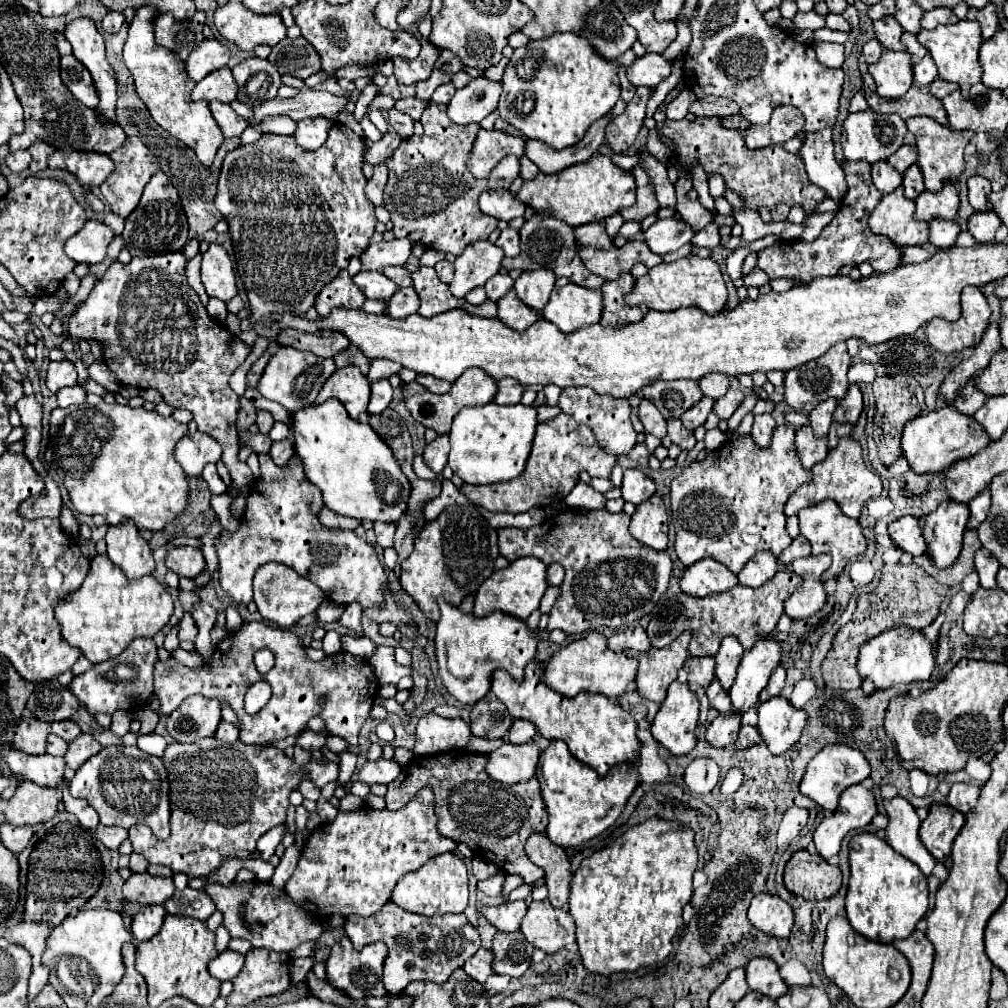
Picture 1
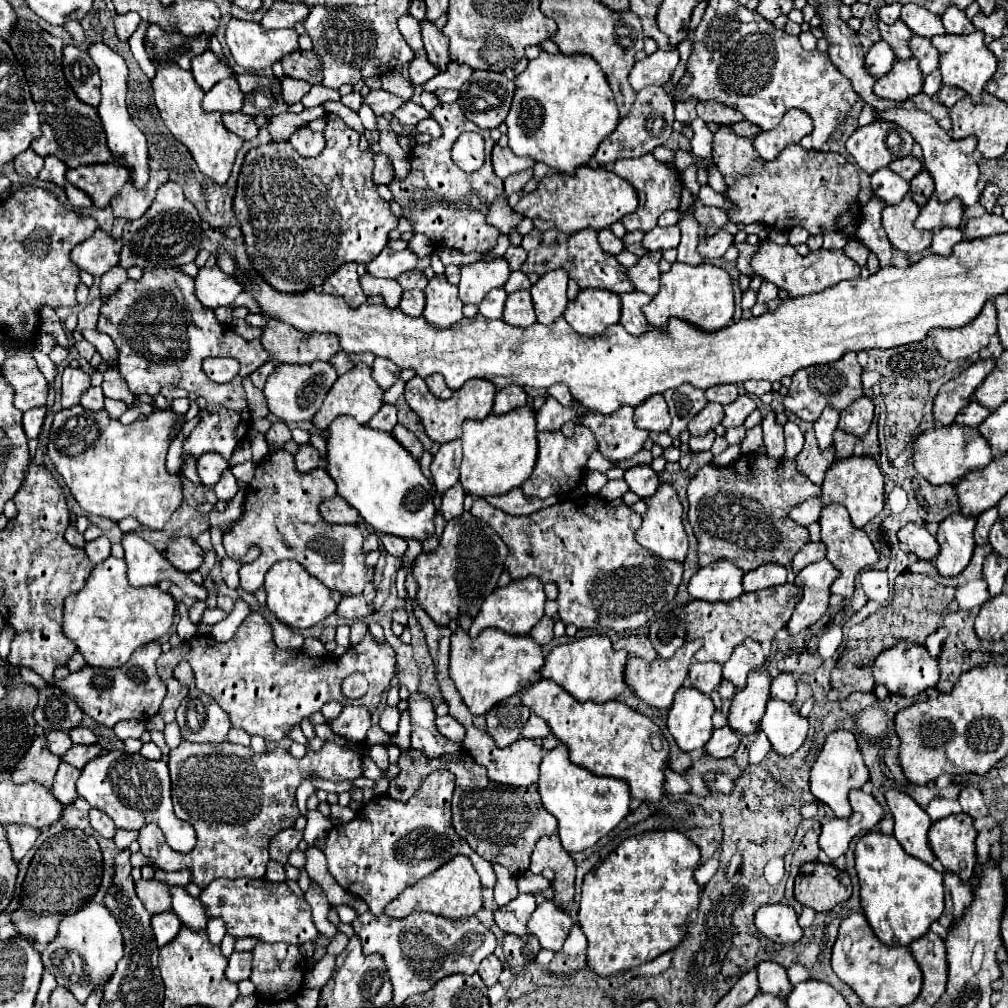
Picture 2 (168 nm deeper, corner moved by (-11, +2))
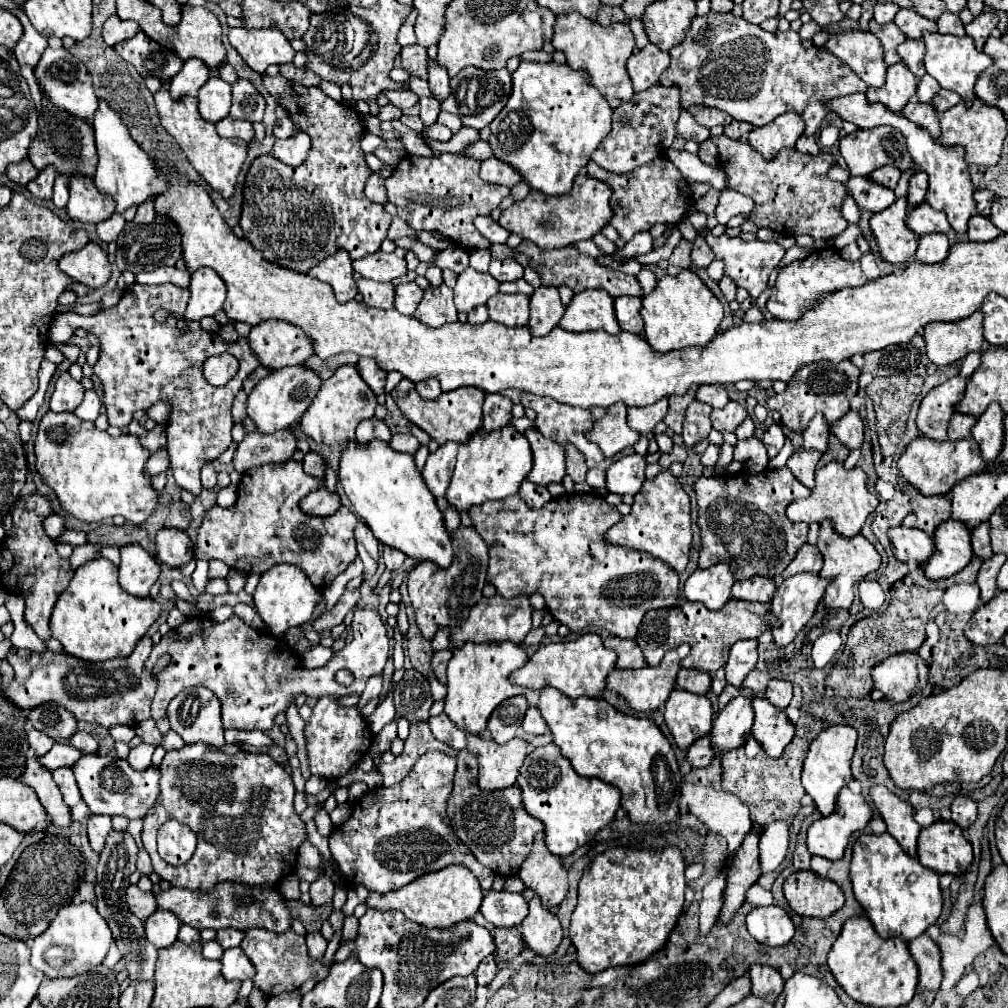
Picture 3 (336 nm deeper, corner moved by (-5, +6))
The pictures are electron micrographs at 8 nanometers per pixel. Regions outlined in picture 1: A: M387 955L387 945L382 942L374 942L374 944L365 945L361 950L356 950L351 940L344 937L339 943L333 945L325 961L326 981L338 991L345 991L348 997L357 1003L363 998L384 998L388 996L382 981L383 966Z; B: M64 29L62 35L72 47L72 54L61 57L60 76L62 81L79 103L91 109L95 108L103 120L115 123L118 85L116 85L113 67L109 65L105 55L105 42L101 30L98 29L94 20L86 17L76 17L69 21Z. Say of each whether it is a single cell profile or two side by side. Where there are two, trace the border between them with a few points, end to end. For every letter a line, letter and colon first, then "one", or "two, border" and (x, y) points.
A: one
B: two, border (71, 55), (85, 67), (92, 77), (92, 82), (99, 99), (99, 104), (94, 107)

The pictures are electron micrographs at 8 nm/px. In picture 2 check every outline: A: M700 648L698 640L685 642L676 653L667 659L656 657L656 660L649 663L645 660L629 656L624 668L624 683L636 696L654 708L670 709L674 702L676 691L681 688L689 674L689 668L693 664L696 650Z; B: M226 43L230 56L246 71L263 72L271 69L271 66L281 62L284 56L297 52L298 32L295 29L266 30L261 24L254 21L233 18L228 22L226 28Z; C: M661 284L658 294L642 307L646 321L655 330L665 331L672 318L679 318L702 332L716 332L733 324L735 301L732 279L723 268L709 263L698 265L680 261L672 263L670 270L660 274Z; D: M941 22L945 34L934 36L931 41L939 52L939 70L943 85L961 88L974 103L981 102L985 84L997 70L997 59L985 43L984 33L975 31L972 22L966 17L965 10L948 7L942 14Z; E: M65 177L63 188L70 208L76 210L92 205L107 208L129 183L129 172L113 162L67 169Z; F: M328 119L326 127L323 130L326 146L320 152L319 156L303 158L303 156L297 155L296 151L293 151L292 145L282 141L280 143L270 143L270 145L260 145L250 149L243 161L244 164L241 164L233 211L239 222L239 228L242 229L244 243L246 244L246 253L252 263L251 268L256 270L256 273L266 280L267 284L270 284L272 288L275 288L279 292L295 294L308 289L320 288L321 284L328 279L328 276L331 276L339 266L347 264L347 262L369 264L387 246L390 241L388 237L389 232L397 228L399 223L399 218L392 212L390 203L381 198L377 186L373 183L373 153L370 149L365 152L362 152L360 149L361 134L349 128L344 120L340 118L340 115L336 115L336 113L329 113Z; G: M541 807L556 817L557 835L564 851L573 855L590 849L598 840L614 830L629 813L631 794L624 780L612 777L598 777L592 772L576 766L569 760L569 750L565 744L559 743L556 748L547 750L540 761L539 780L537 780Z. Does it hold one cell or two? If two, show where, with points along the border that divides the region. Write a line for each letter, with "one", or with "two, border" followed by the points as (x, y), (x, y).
A: one
B: one
C: one
D: two, border (975, 31), (967, 34), (945, 33)
E: two, border (66, 181), (81, 189), (93, 204)
F: one
G: one

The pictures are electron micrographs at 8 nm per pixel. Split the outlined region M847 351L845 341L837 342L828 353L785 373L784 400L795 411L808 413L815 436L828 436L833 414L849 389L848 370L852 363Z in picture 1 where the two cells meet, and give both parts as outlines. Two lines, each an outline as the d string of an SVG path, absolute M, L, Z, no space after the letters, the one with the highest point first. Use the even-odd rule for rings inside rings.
M845 341L837 342L828 353L802 366L797 366L796 369L788 370L784 378L784 400L787 405L795 411L808 413L828 398L838 398L841 401L850 386L848 370L852 363L847 351Z
M828 398L817 404L814 410L808 412L810 428L812 428L815 436L828 436L829 429L832 426L833 414L839 402L838 398Z

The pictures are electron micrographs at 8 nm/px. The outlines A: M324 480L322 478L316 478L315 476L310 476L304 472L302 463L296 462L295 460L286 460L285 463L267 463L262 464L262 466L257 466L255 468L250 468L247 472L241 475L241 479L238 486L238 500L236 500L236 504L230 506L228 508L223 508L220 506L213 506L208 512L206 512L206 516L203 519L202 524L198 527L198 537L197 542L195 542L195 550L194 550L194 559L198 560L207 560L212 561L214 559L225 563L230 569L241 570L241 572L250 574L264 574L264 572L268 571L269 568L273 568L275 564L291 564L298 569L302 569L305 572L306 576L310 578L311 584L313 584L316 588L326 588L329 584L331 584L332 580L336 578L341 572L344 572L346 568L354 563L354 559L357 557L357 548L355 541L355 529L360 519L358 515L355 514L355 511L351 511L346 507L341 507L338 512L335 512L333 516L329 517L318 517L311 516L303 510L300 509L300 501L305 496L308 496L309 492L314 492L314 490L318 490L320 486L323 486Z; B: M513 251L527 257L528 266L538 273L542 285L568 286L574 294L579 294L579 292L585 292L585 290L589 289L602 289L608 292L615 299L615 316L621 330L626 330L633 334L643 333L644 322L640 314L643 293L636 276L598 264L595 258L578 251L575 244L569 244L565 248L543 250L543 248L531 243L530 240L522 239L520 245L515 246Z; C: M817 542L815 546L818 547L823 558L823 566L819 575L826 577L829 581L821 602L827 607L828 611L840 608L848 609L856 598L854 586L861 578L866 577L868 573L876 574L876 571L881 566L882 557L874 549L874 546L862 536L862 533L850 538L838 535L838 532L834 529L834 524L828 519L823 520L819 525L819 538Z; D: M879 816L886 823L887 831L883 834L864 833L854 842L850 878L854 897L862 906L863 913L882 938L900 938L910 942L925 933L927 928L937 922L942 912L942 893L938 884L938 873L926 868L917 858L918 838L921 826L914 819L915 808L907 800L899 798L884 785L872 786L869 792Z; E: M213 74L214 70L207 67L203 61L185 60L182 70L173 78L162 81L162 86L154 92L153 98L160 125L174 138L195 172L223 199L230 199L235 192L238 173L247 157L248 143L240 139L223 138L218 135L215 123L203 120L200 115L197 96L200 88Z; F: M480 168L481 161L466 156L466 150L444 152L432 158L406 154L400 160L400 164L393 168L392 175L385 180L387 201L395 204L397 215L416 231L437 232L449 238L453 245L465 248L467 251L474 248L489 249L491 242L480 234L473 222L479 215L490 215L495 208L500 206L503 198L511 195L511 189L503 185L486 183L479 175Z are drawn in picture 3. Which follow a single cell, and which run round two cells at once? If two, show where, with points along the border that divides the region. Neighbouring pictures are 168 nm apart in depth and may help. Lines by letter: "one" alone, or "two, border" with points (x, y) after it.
A: one
B: two, border (642, 297), (637, 295), (619, 295), (615, 299)
C: one
D: two, border (887, 830), (903, 851), (911, 857), (916, 857)
E: two, border (171, 79), (168, 88), (169, 94), (173, 98), (182, 95), (196, 97)
F: one

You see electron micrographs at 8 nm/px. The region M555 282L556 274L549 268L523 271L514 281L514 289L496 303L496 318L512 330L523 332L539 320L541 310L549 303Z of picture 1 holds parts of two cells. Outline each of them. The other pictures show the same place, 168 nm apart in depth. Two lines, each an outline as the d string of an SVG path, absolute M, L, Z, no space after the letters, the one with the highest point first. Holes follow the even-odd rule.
M549 268L525 270L514 281L517 297L531 308L541 312L549 303L549 297L555 287L556 274Z
M515 289L509 290L496 303L498 306L498 315L496 318L507 324L512 330L523 332L523 330L532 326L540 318L540 312L526 306L521 299L517 297Z

